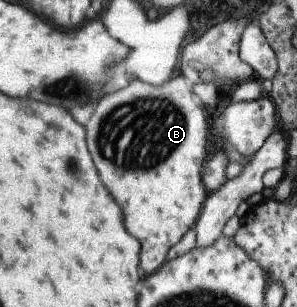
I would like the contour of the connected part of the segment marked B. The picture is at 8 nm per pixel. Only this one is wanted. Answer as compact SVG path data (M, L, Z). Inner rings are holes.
M182 75L161 86L132 79L119 92L103 96L83 126L99 178L119 200L125 230L140 244L138 265L145 274L153 274L166 261L167 250L199 216L207 193L200 175L207 157L207 122L189 77Z

